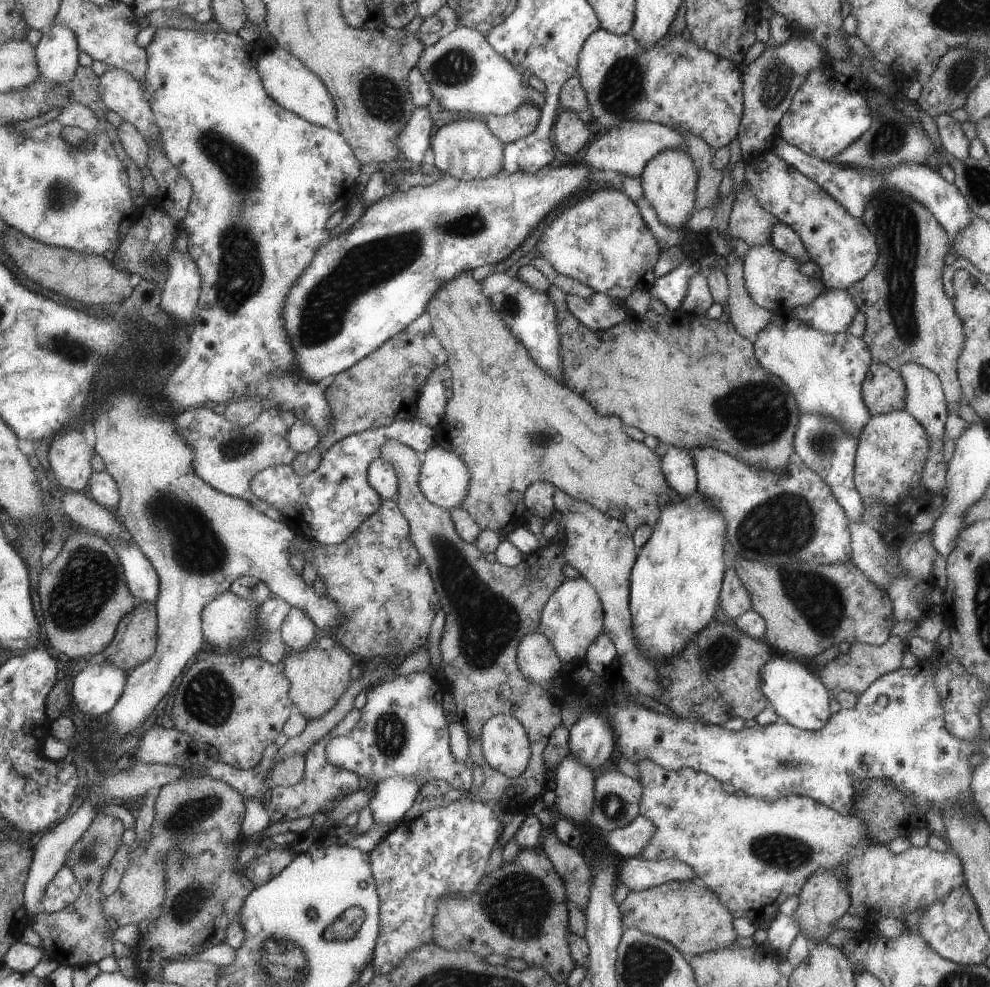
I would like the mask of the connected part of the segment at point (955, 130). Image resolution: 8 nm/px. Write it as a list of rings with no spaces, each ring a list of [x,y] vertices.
[[[947,113],[935,118],[937,130],[940,136],[941,148],[957,160],[963,160],[968,156],[969,141],[963,134],[960,124]]]

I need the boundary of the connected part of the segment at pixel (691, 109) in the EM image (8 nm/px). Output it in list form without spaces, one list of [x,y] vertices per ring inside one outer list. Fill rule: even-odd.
[[[601,28],[592,32],[581,47],[576,74],[595,122],[606,130],[623,121],[651,121],[673,130],[677,127],[702,138],[715,150],[737,138],[744,102],[741,70],[733,61],[701,48],[689,38],[685,41],[686,38],[683,32],[673,36],[667,32],[652,47],[645,49],[629,35],[616,35]]]

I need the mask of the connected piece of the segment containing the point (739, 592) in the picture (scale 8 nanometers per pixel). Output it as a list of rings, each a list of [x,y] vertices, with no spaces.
[[[732,566],[724,574],[720,605],[730,621],[751,608],[751,596]]]

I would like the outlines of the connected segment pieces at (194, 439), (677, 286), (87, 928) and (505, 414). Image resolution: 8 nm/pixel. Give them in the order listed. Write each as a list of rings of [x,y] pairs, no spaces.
[[[211,405],[189,407],[173,416],[176,431],[184,436],[193,449],[192,467],[196,475],[219,492],[250,501],[255,508],[276,521],[282,520],[281,513],[277,509],[271,509],[272,506],[264,500],[258,499],[251,492],[250,483],[253,475],[265,467],[289,465],[297,456],[287,444],[285,435],[288,428],[279,417],[279,412],[277,407],[264,409],[253,422],[242,427],[213,413]]]
[[[691,258],[684,261],[666,275],[657,277],[652,285],[645,287],[651,299],[661,301],[669,311],[679,311],[681,300],[687,290],[687,281],[699,271],[699,266]]]
[[[99,813],[69,851],[64,866],[69,867],[81,883],[81,896],[57,913],[42,910],[32,918],[31,926],[41,935],[41,947],[50,960],[65,966],[85,967],[97,964],[113,954],[113,930],[105,914],[104,904],[107,896],[101,890],[101,883],[112,858],[122,845],[123,831],[121,820]]]
[[[472,271],[457,275],[433,296],[433,304],[429,302],[425,310],[430,316],[430,334],[445,350],[446,366],[452,372],[451,398],[446,400],[443,418],[435,428],[435,444],[456,453],[468,465],[471,477],[468,494],[460,507],[475,517],[481,530],[493,529],[505,538],[509,531],[523,525],[526,517],[523,490],[536,481],[546,481],[557,491],[589,503],[608,517],[622,520],[629,528],[644,524],[653,528],[660,518],[660,510],[681,498],[667,486],[655,451],[643,445],[643,441],[627,436],[619,418],[599,416],[589,402],[542,371],[492,307],[489,297],[481,292],[479,282],[473,278]]]

